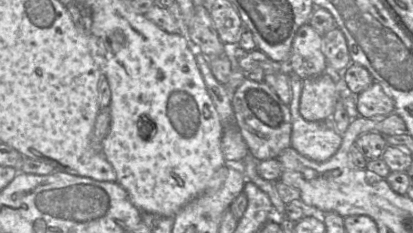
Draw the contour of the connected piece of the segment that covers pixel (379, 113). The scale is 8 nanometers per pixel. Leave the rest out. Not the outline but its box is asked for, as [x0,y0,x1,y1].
[356,81,394,118]

